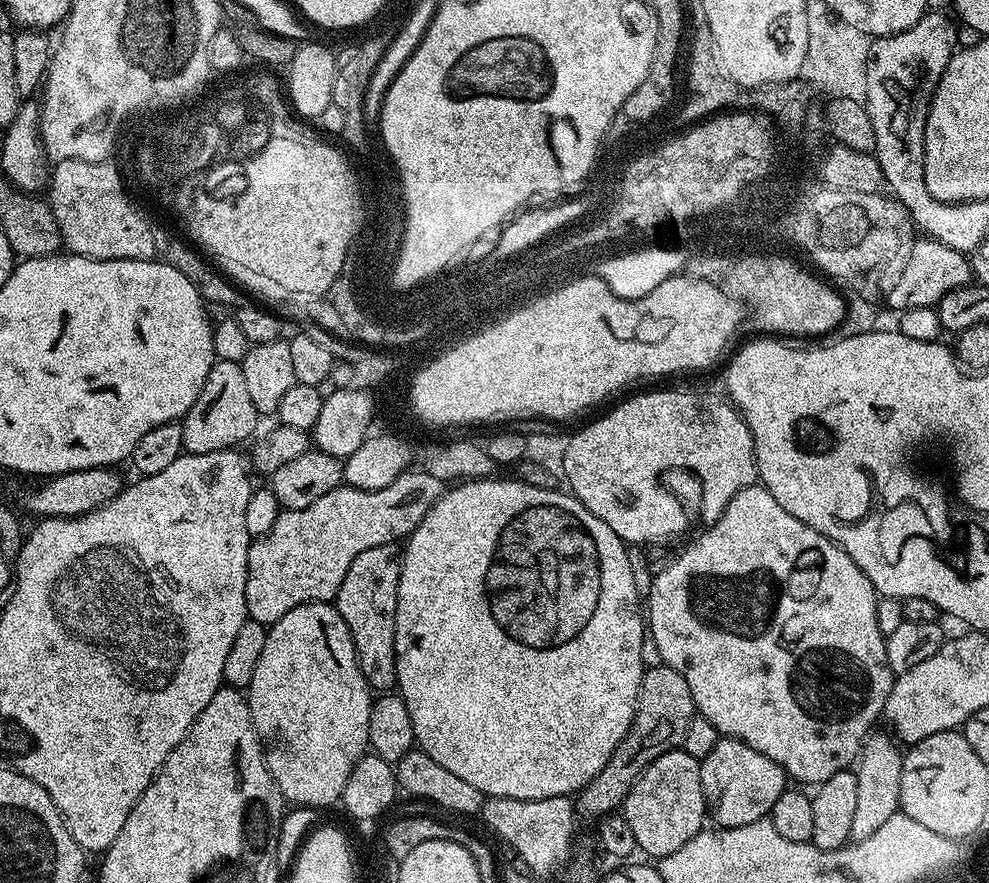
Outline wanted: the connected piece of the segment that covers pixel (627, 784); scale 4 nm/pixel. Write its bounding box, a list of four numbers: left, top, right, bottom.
[578,662,697,818]

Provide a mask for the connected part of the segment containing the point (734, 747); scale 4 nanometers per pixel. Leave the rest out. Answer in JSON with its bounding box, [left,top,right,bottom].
[700,739,789,828]

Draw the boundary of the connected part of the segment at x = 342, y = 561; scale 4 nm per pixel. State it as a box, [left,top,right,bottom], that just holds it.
[248,470,445,626]

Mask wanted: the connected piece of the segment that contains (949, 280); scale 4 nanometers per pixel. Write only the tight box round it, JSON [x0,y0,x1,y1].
[886,238,973,313]

